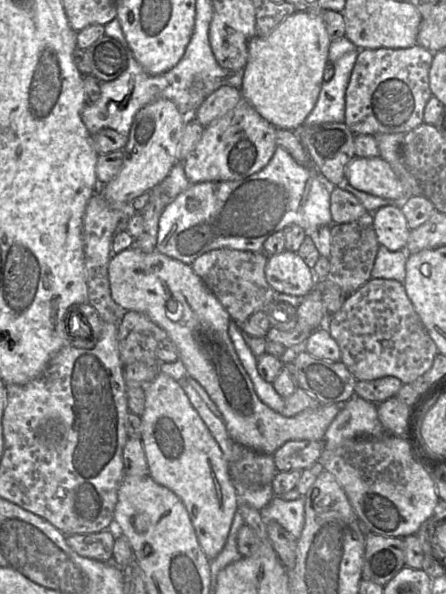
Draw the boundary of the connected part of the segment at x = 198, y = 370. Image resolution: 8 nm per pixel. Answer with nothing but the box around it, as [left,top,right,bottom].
[108,246,342,455]

